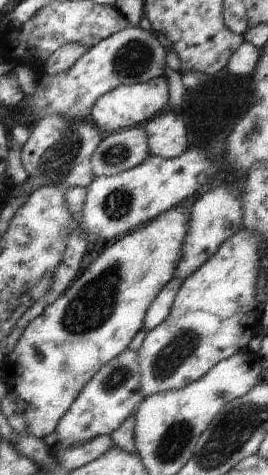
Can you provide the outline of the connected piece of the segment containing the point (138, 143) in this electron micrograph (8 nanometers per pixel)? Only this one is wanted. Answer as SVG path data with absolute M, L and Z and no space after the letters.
M133 126L105 134L91 156L97 176L112 176L143 163L150 149L144 126Z

